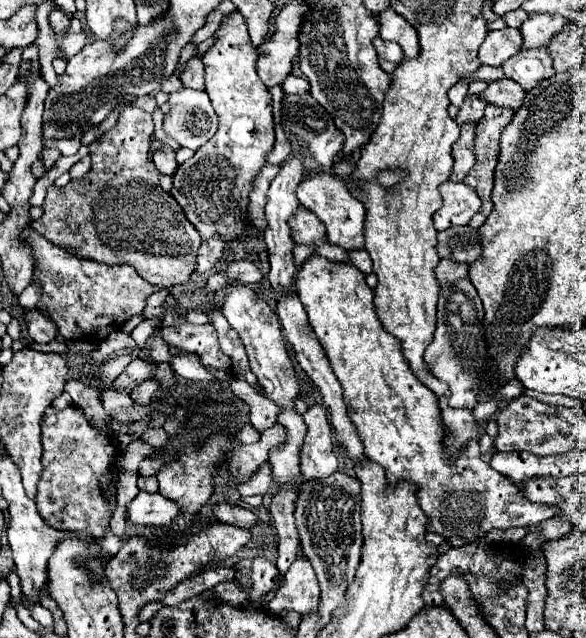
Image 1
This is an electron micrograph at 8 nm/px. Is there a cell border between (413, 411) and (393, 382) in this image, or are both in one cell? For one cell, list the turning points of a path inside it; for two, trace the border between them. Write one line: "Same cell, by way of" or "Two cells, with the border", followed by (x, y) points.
Same cell, by way of (412, 412), (410, 406)

